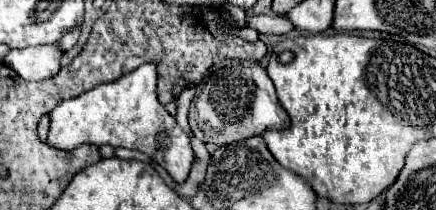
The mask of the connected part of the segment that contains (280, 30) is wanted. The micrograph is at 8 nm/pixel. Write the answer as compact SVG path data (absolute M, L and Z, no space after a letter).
M249 16L247 26L255 28L261 34L287 34L295 28L285 16Z

